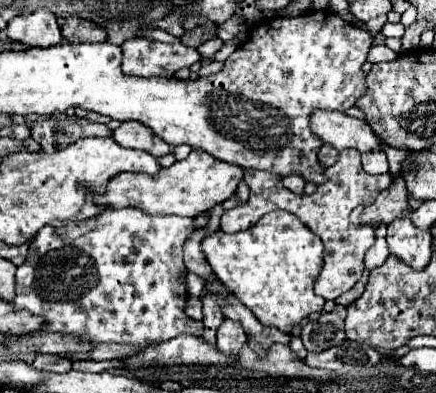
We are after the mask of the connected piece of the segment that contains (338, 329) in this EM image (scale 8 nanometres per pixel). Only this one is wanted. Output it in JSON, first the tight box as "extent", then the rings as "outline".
{"extent":[302,305,348,353],"outline":[[[336,305],[334,311],[322,313],[318,321],[310,321],[302,327],[302,341],[310,353],[318,353],[348,341],[344,331],[346,307]]]}

